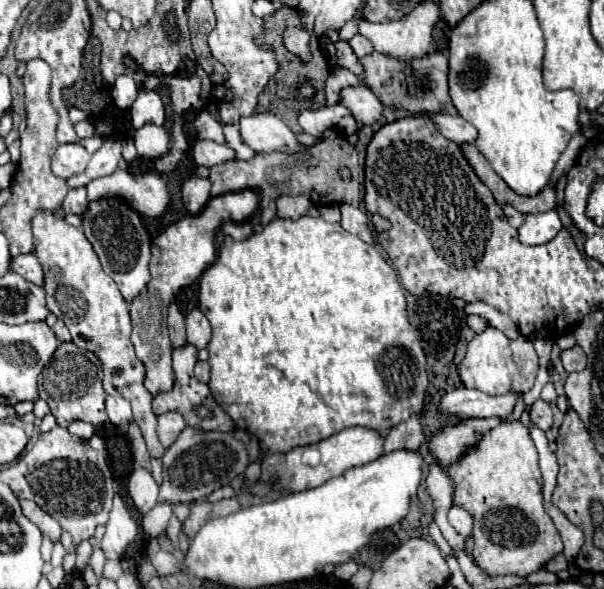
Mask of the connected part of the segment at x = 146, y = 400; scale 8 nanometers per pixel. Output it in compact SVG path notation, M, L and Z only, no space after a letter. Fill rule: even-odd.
M39 210L33 220L33 240L35 240L35 256L39 258L45 284L46 306L58 320L67 324L73 344L79 348L95 352L95 356L103 364L103 388L111 396L121 396L131 402L135 422L139 424L143 438L151 456L159 456L165 448L159 444L157 438L157 416L151 410L153 396L143 388L145 368L141 360L135 356L131 336L131 320L129 320L129 304L123 300L117 284L107 276L101 268L101 262L83 234L81 228L75 228L65 222L61 214Z

